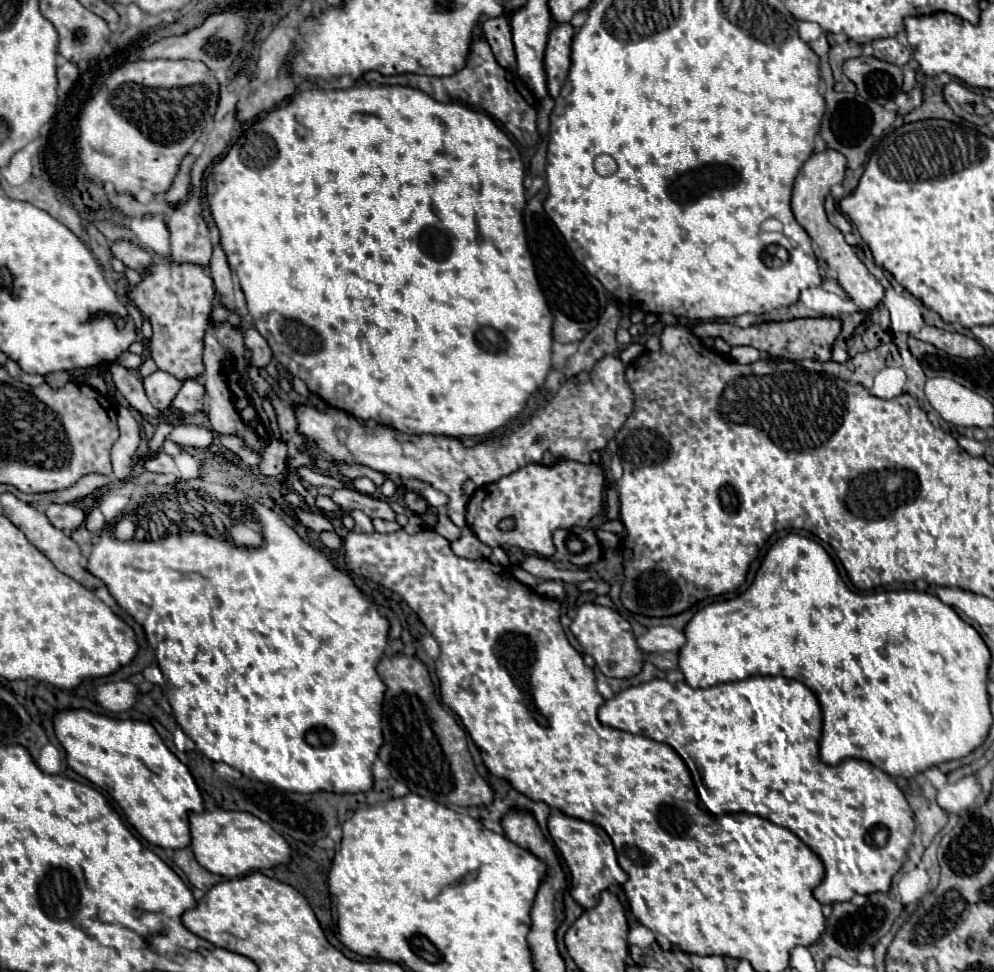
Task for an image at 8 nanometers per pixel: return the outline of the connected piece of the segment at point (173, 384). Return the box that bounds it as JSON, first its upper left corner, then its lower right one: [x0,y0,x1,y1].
[143,370,185,410]

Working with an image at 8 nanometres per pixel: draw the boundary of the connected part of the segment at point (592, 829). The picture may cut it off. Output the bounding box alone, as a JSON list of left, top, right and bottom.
[547,812,627,908]

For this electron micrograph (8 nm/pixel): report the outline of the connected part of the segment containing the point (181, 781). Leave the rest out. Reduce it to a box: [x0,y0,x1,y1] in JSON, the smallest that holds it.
[55,710,203,850]

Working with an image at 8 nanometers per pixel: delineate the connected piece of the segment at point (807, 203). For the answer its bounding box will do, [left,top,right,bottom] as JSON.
[791,150,883,316]

